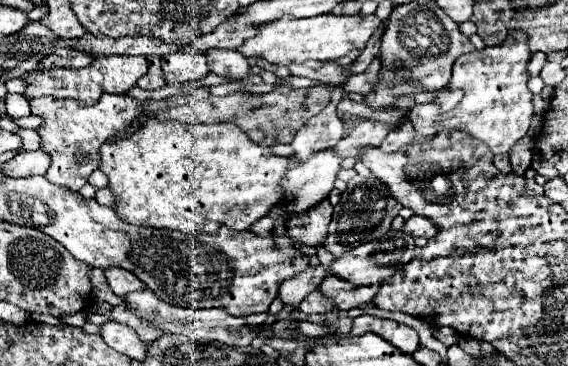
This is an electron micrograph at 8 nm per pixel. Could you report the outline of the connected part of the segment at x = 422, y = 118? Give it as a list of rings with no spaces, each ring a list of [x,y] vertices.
[[[509,30],[507,36],[509,38],[499,46],[485,46],[483,50],[463,54],[455,60],[449,88],[461,88],[465,96],[453,110],[439,112],[437,106],[421,104],[409,110],[409,120],[419,138],[435,136],[435,128],[437,132],[443,128],[457,128],[485,142],[493,154],[507,154],[513,144],[527,134],[533,116],[531,92],[527,88],[527,62],[531,58],[529,38],[523,30]]]

